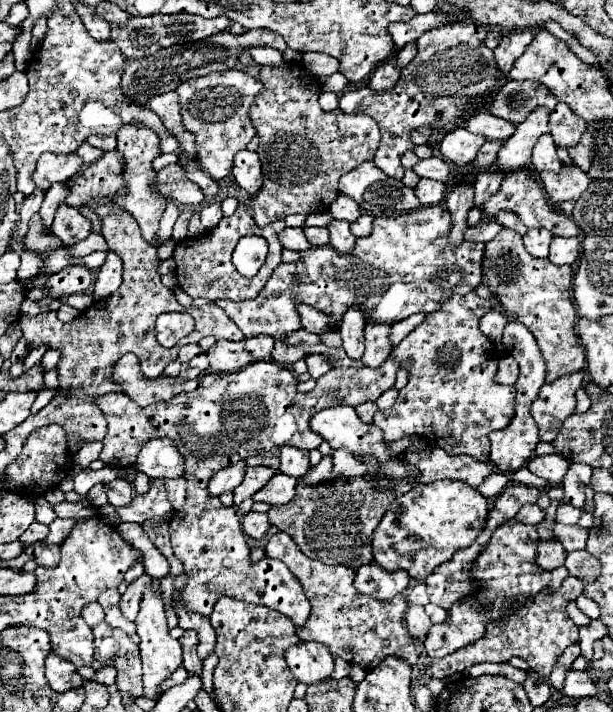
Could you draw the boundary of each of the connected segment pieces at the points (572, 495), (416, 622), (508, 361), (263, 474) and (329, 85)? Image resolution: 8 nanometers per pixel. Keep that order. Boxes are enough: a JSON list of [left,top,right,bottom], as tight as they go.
[[563,463,593,508],[405,607,431,641],[497,355,519,385],[233,467,275,505],[321,73,349,93]]

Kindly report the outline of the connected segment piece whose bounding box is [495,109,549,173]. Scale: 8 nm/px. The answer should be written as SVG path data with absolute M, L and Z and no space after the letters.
M537 109L537 113L531 113L527 121L519 123L515 135L503 143L497 153L495 169L501 173L511 173L529 167L533 147L543 133L549 133L549 113L547 109Z

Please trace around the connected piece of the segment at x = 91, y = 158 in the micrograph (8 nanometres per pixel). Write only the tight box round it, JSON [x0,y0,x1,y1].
[75,143,103,165]

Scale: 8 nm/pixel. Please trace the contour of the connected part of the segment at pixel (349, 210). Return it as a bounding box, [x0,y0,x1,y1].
[331,195,361,223]

